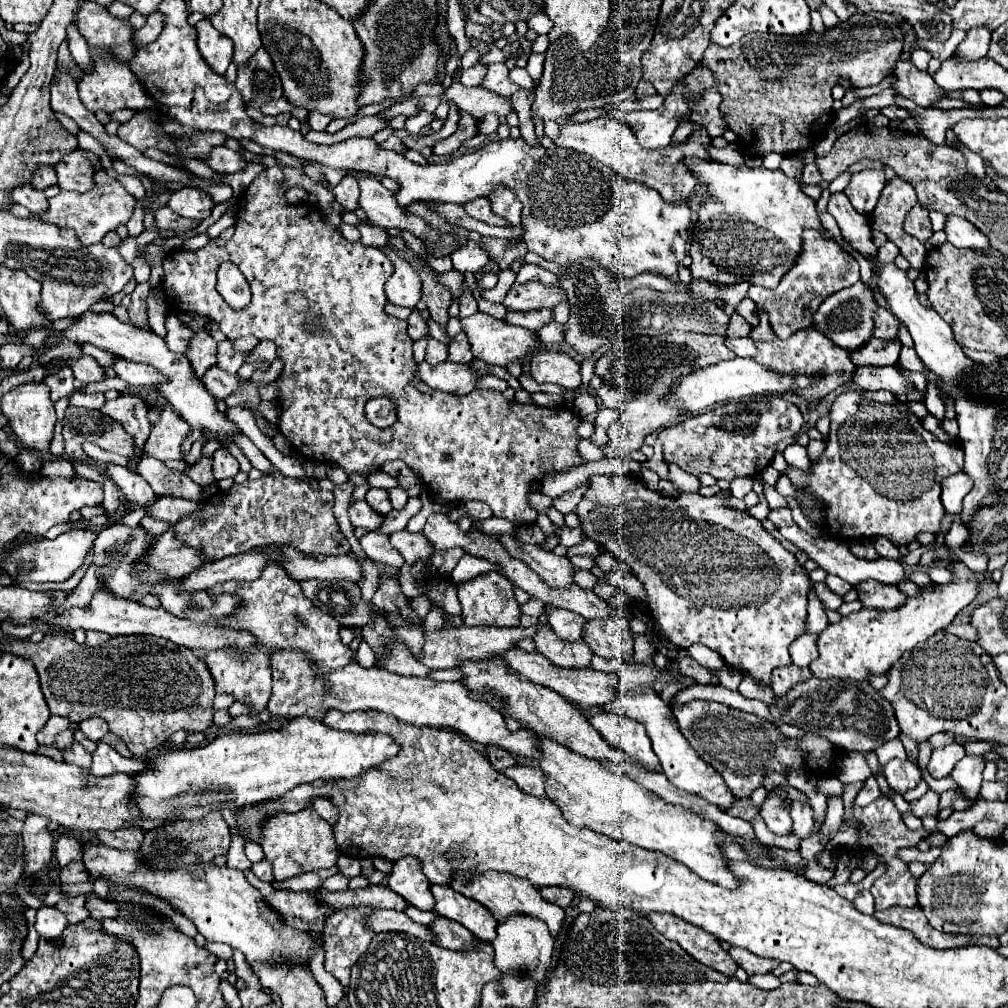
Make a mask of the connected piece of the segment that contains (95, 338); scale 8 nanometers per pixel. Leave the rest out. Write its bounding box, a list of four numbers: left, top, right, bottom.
[63,313,241,445]

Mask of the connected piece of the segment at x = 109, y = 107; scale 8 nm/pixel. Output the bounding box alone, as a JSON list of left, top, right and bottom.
[79,59,153,113]

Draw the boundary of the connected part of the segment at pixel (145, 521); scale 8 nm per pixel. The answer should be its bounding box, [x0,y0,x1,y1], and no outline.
[140,516,171,536]

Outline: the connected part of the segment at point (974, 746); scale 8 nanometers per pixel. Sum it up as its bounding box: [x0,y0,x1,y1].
[964,742,999,755]

